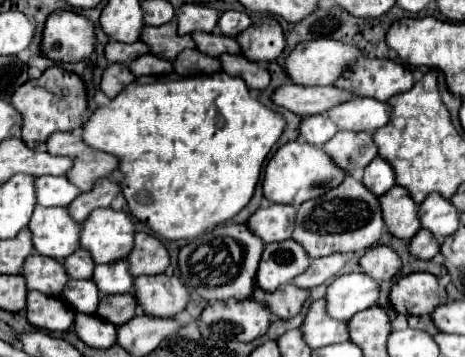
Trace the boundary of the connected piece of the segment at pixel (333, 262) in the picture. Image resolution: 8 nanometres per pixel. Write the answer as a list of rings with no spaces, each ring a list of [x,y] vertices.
[[[333,253],[329,257],[313,259],[309,271],[297,275],[297,279],[293,283],[301,289],[313,289],[313,287],[323,285],[329,279],[337,277],[339,271],[345,267],[345,263],[347,263],[347,255],[343,255],[343,253]]]

